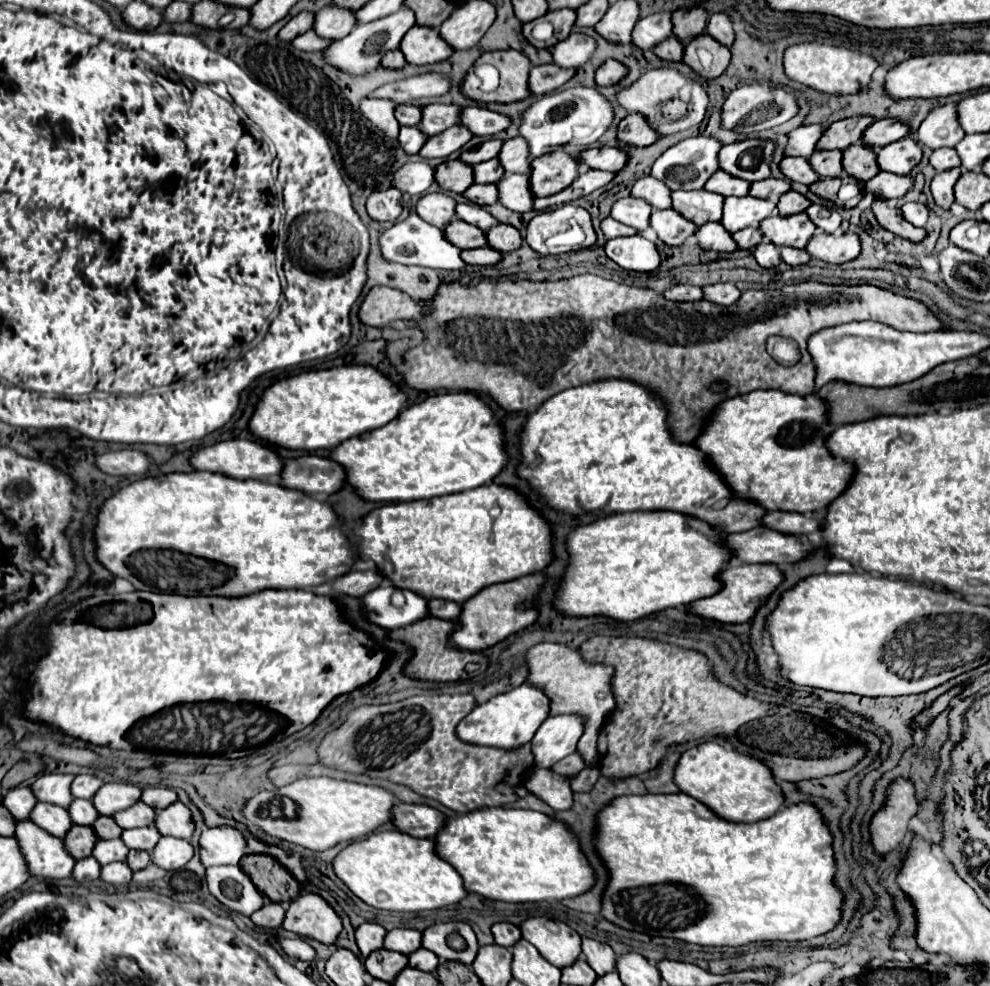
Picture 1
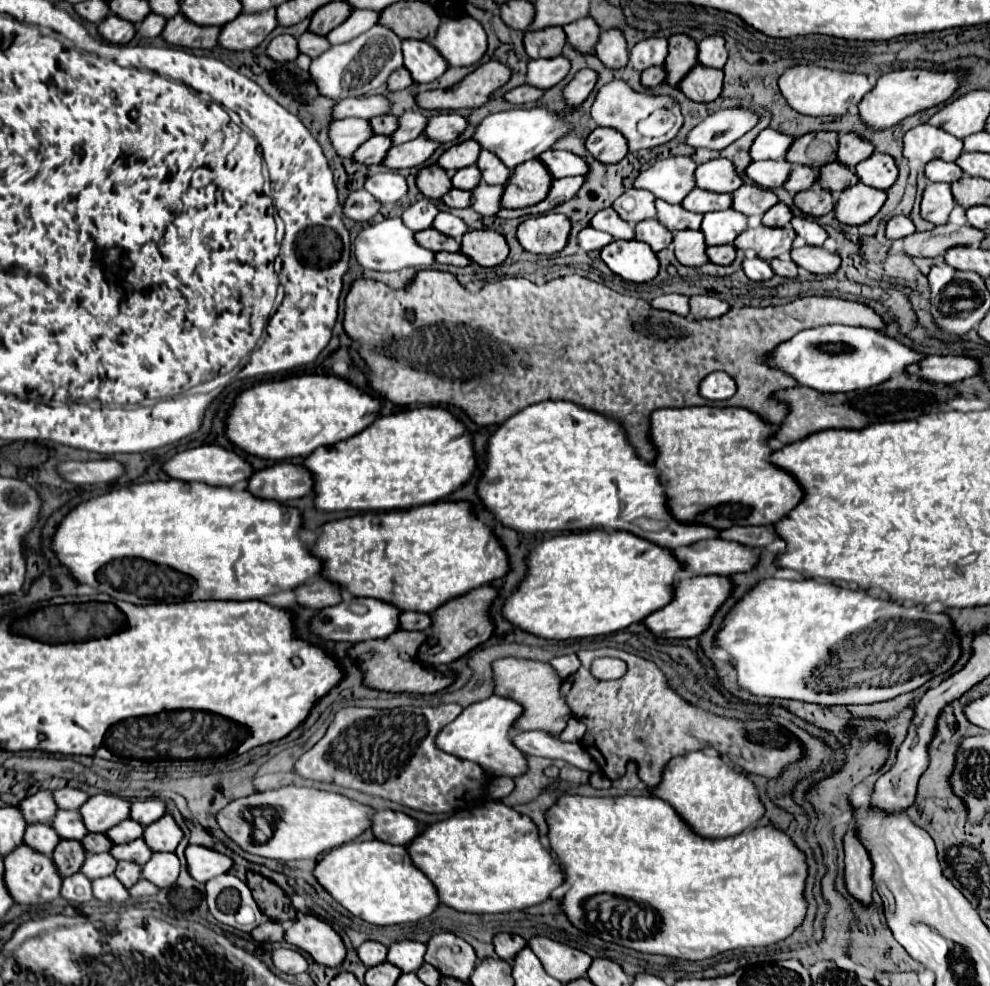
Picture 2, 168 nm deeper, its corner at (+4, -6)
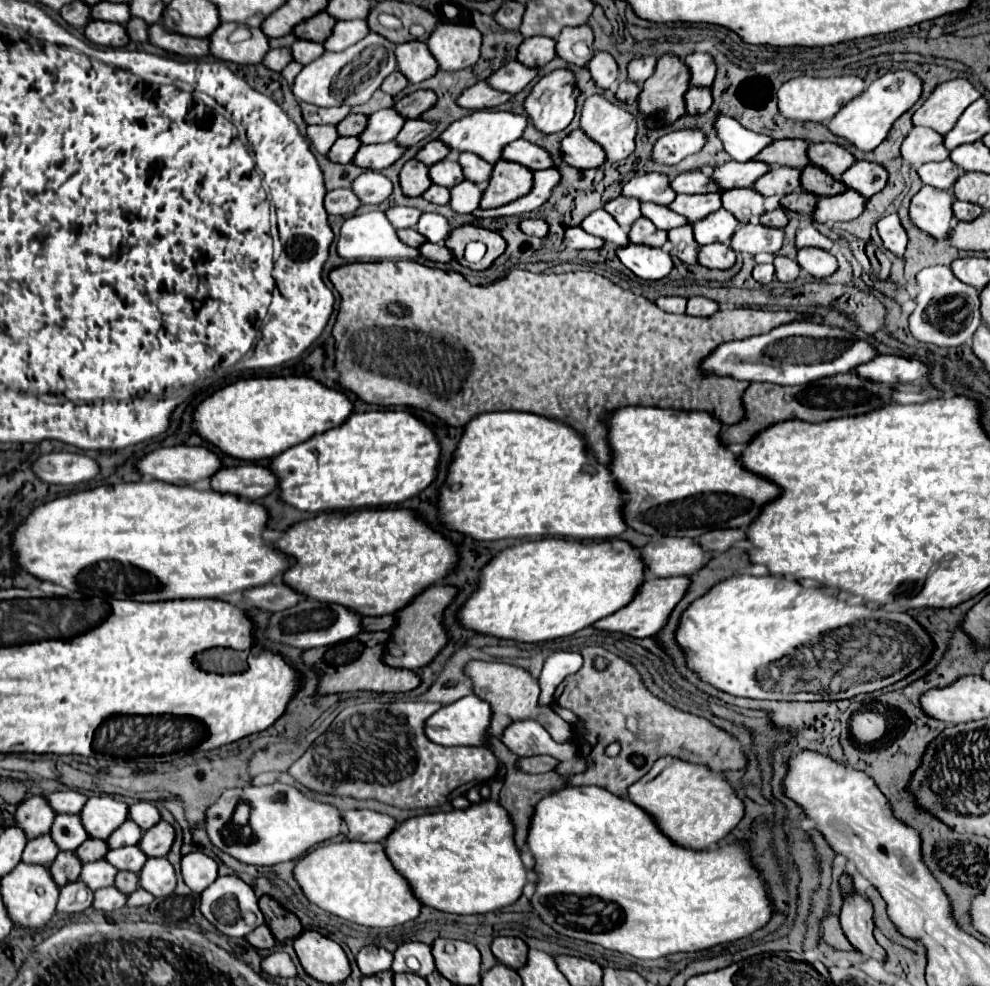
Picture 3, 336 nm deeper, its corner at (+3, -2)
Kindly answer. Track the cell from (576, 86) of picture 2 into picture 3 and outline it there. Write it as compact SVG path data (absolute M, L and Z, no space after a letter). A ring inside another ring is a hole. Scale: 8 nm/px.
M562 68L540 78L526 98L524 108L530 122L540 132L560 132L564 130L576 112L576 76L572 70Z

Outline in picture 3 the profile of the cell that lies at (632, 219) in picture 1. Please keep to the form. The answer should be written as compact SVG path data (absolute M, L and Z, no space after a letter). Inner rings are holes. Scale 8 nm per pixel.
M594 210L586 220L582 220L580 224L586 232L606 240L606 242L614 242L616 246L626 246L628 244L628 234L618 226L618 222L604 210Z

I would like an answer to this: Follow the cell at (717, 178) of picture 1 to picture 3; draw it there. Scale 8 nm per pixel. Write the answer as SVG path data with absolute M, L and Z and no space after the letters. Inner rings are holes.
M678 194L670 204L670 210L688 218L690 224L722 208L720 194Z

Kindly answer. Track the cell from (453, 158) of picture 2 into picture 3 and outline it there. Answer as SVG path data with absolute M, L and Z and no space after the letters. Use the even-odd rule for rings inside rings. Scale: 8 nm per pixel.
M432 140L432 142L428 142L428 144L416 154L416 158L418 158L420 162L424 162L426 166L432 166L434 162L442 162L444 158L448 158L448 154L450 154L450 148L448 148L444 142Z

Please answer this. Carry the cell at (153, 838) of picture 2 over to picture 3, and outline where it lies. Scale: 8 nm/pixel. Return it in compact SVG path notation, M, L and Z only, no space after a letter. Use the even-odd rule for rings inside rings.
M160 820L156 826L152 826L150 830L144 832L140 846L142 846L142 850L146 850L148 856L154 856L154 858L168 856L174 840L176 840L174 828L166 820Z

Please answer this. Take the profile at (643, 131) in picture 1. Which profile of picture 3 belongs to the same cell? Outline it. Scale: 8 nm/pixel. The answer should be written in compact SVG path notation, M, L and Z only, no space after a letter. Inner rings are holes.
M578 128L562 140L562 152L564 160L576 168L598 168L608 160L604 148Z

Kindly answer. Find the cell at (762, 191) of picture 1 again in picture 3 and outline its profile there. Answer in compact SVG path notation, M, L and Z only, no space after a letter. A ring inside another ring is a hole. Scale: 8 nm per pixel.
M732 188L722 192L722 206L740 222L750 222L752 216L764 214L764 196L754 188Z

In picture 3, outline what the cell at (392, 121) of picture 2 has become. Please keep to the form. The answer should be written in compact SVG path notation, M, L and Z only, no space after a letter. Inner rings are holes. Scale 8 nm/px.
M350 114L338 124L338 132L340 132L340 136L358 136L366 130L366 124L368 124L368 116Z

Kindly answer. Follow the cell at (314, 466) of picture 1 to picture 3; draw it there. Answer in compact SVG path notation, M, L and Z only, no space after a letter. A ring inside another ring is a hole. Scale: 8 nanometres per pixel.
M242 464L236 468L224 468L212 478L212 488L224 494L236 494L250 500L260 500L278 490L276 474L266 466Z

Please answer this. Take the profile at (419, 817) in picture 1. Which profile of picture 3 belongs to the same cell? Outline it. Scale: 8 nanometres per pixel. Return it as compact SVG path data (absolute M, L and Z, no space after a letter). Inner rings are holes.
M350 810L342 816L348 828L348 840L384 842L396 828L396 820L392 816L376 810Z

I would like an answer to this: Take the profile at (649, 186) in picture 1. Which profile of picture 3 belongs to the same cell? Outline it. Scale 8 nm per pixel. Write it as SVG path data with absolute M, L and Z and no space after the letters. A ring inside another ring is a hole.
M618 196L610 200L604 208L614 216L614 220L628 232L630 226L642 216L640 212L642 202L638 198L628 198L628 196Z

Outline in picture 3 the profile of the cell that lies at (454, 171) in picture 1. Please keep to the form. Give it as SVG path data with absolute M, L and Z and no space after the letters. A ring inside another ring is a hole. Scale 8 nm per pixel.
M418 160L406 162L400 172L400 186L406 196L422 196L432 186L428 166Z

